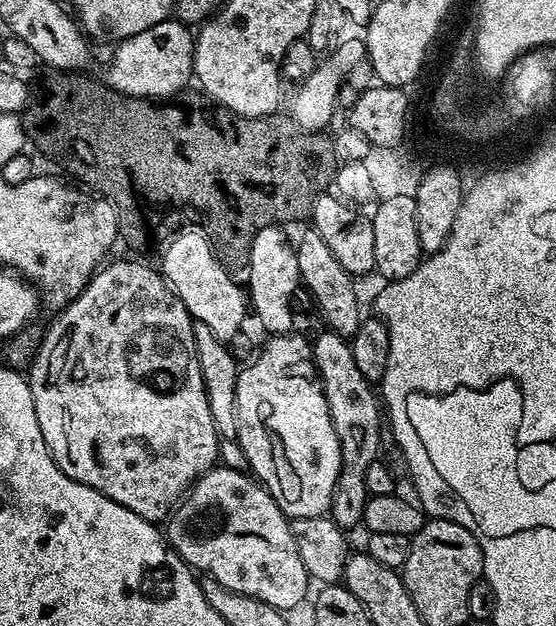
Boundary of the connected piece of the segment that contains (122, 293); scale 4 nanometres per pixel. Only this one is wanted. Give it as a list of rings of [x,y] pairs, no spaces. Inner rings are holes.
[[[112,261],[102,264],[93,274],[93,278],[86,283],[85,290],[70,305],[56,314],[57,322],[46,331],[45,338],[36,346],[35,356],[27,369],[31,395],[35,399],[35,419],[39,419],[39,431],[43,431],[43,439],[47,443],[49,454],[64,473],[71,475],[71,479],[115,499],[115,503],[135,511],[135,515],[143,519],[161,523],[170,516],[171,510],[184,497],[185,490],[208,469],[214,468],[218,460],[219,438],[215,423],[211,419],[203,371],[197,358],[193,316],[183,302],[173,294],[173,288],[165,282],[164,277],[154,266],[152,269],[141,261]]]

